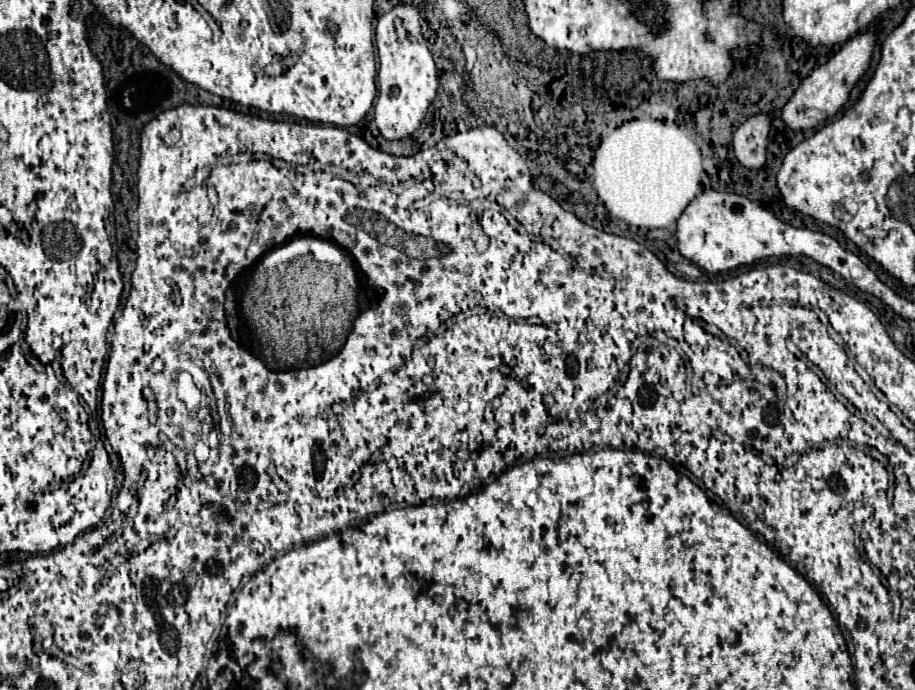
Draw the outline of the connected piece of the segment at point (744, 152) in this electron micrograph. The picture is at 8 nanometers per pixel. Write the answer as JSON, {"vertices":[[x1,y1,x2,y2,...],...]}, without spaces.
{"vertices":[[769,115,749,117,733,135,733,151,747,169,761,169,766,163]]}

